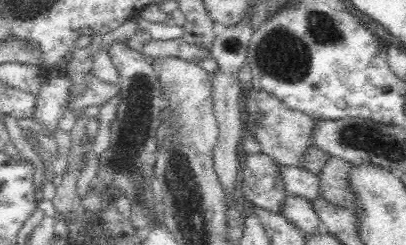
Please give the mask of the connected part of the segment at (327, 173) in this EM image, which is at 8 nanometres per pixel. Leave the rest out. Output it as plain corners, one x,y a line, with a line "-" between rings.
330,158
322,174
318,175
322,183
322,196
332,204
358,211
358,195
350,183
353,165
346,160

